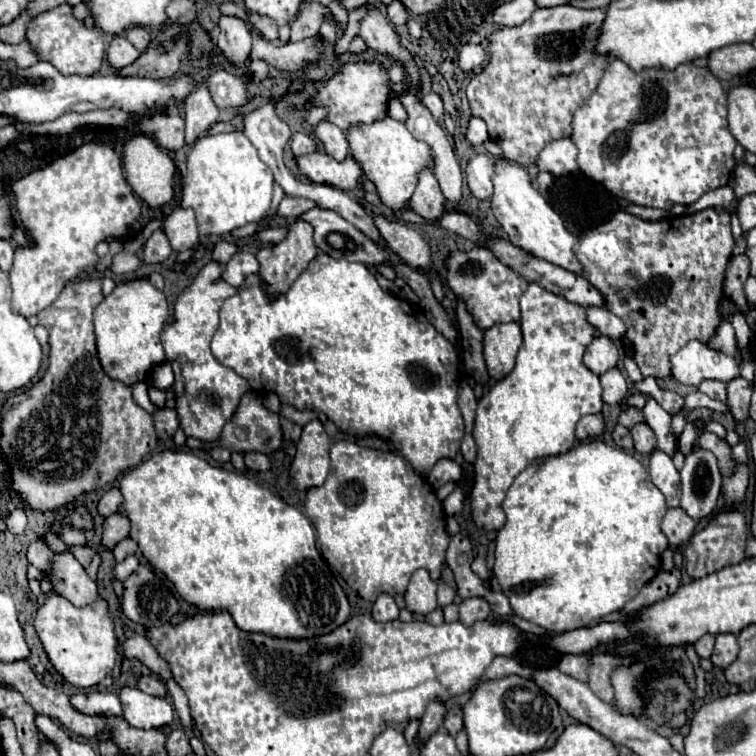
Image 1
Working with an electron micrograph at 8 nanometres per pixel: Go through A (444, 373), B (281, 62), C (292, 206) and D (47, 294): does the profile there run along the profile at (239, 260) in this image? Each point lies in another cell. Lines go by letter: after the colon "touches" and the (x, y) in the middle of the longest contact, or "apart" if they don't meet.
A: touches (248, 278)
B: apart
C: apart
D: apart

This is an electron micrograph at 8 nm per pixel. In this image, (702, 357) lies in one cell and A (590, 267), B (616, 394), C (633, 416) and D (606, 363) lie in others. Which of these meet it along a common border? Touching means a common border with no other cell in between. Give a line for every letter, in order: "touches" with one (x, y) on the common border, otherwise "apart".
A: touches (680, 349)
B: apart
C: apart
D: apart

